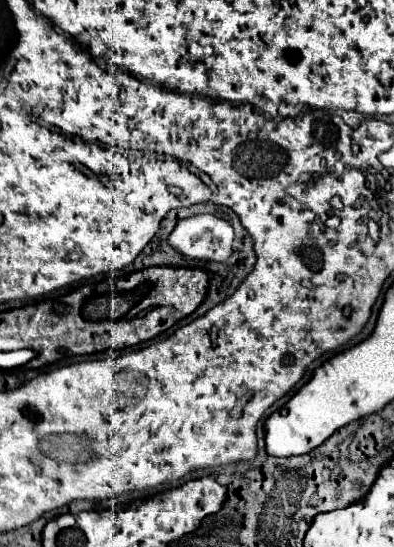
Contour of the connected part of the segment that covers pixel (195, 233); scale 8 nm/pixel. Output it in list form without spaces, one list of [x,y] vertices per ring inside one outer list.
[[[215,215],[181,219],[169,235],[169,245],[187,259],[227,261],[231,257],[233,227]]]

